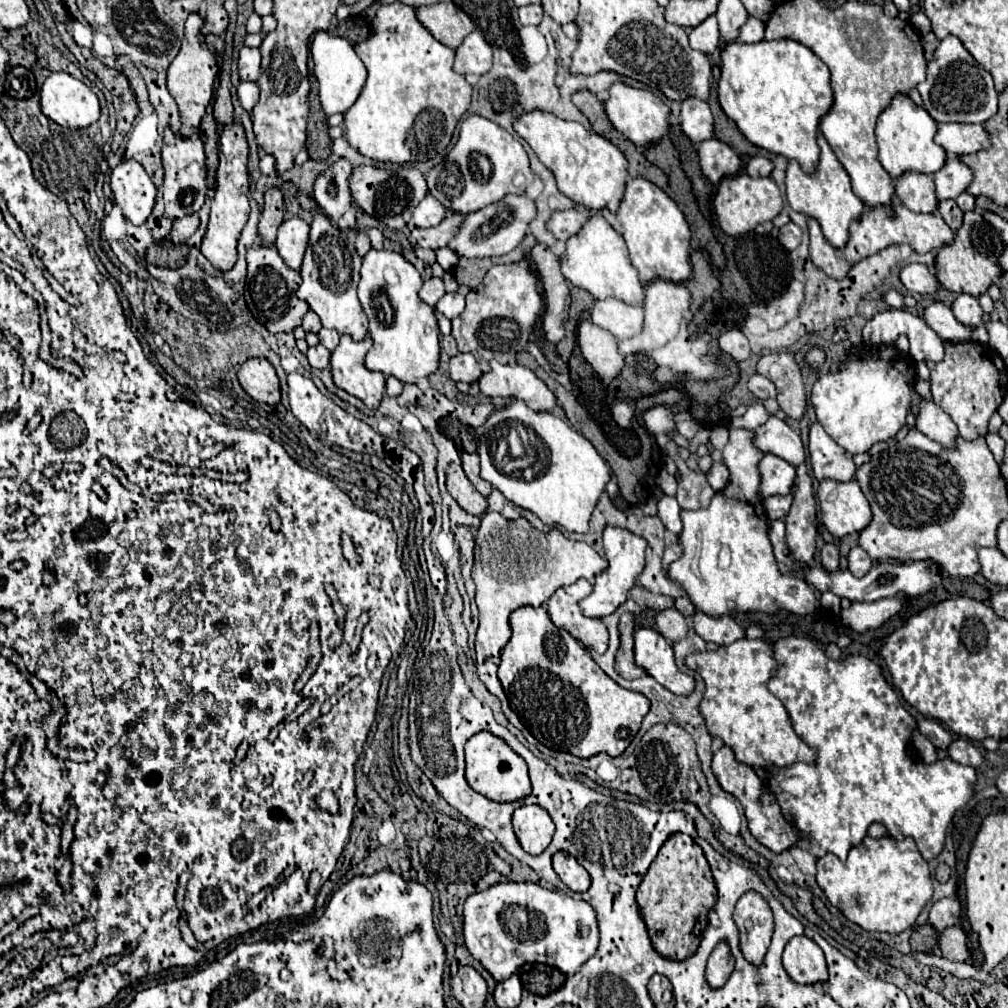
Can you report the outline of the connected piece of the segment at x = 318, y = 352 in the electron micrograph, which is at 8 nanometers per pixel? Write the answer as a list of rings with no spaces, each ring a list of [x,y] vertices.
[[[321,343],[315,347],[309,347],[309,351],[307,351],[307,361],[315,369],[325,369],[329,365],[329,357],[331,357],[331,353]]]

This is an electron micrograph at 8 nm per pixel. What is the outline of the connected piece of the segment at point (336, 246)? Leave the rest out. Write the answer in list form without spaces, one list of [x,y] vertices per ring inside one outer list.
[[[317,213],[311,223],[309,245],[301,265],[303,283],[297,289],[297,297],[307,301],[309,307],[319,315],[323,327],[351,335],[355,341],[367,337],[367,315],[357,297],[361,257],[355,251],[351,235],[337,229],[325,215]]]

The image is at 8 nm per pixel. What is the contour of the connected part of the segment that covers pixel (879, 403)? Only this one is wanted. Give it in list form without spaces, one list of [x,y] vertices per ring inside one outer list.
[[[895,347],[867,349],[867,357],[837,373],[821,375],[811,393],[817,421],[851,455],[867,453],[877,441],[897,435],[909,411],[909,391],[913,387],[915,363]]]

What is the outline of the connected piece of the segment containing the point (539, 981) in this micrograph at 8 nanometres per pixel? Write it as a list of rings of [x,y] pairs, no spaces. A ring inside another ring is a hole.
[[[527,963],[517,971],[523,987],[535,995],[549,995],[565,983],[565,975],[559,969],[541,963]]]

